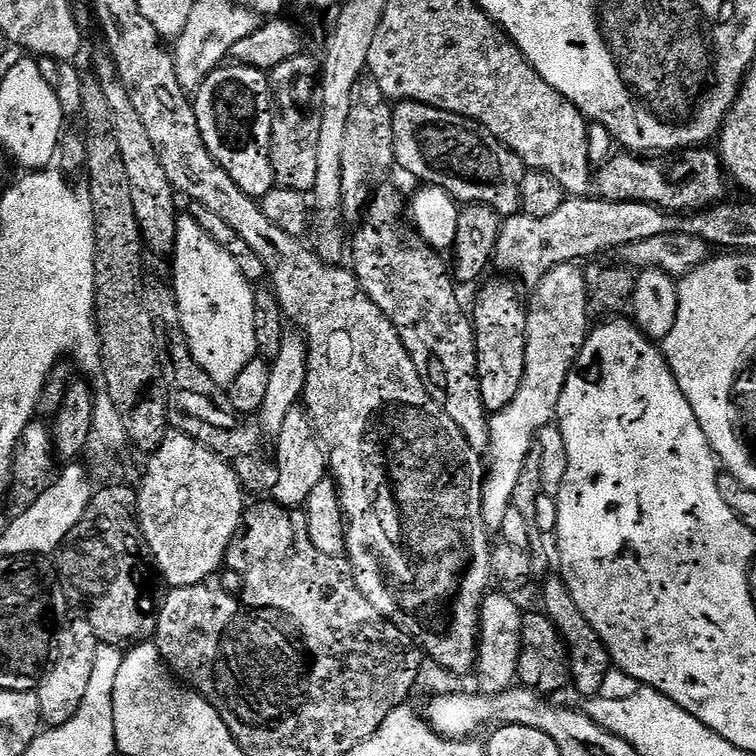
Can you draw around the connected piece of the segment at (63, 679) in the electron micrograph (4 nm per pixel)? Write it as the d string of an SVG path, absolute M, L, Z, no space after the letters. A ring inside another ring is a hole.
M88 619L71 620L60 629L60 635L56 638L56 659L40 679L36 692L40 703L40 719L53 728L62 727L70 722L70 718L74 718L74 714L78 714L78 706L82 706L82 698L86 698L86 690L90 686L90 674L94 674L94 658L98 658L101 645Z

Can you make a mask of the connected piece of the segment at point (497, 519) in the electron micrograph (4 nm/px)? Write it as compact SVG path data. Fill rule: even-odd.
M559 264L554 266L542 278L540 284L531 289L532 301L527 301L528 321L526 322L526 370L522 378L522 386L518 386L518 394L514 394L514 402L501 412L491 413L488 429L490 442L486 459L486 475L483 480L484 520L489 529L500 530L508 508L513 507L512 495L524 476L524 467L528 464L528 455L533 455L534 445L544 427L556 420L556 407L562 398L562 390L566 386L566 378L576 367L576 359L582 346L588 340L590 331L590 313L588 311L588 291L584 281L584 268L576 264Z

